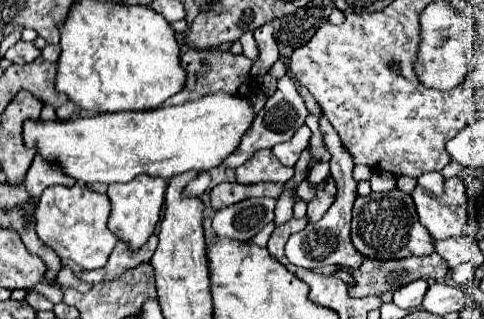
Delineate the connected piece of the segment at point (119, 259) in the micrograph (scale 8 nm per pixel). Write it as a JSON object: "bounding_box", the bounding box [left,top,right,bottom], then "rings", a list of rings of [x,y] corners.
{"bounding_box":[75,233,157,285],"rings":[[[153,233],[153,235],[149,237],[149,241],[147,241],[141,249],[137,249],[137,251],[129,249],[127,243],[117,243],[117,247],[115,247],[113,253],[109,255],[109,261],[107,261],[105,267],[91,271],[75,271],[75,274],[81,280],[93,285],[99,283],[99,281],[105,281],[105,279],[113,279],[113,277],[117,277],[121,271],[125,271],[125,269],[129,269],[129,267],[135,267],[135,265],[139,265],[139,263],[143,263],[143,261],[149,261],[151,255],[155,253],[155,247],[157,247],[157,235],[155,235],[155,233]]]}

